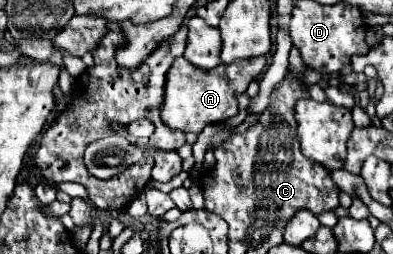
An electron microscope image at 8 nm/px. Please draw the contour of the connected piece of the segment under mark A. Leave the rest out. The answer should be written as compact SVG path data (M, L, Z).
M183 57L175 59L165 85L165 107L161 107L161 119L165 119L165 125L169 125L171 129L179 129L185 133L201 133L203 127L209 123L235 117L239 111L237 97L247 91L251 81L257 81L263 75L263 69L267 69L265 57L241 59L229 65L221 63L209 71L189 65Z

